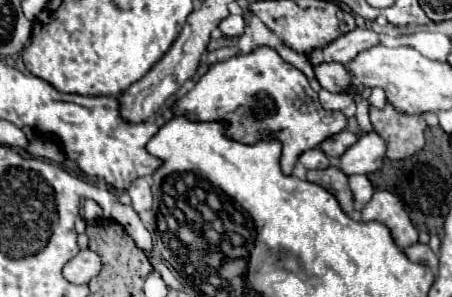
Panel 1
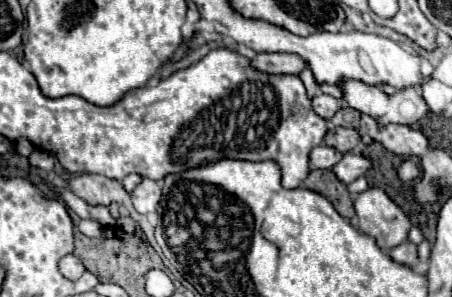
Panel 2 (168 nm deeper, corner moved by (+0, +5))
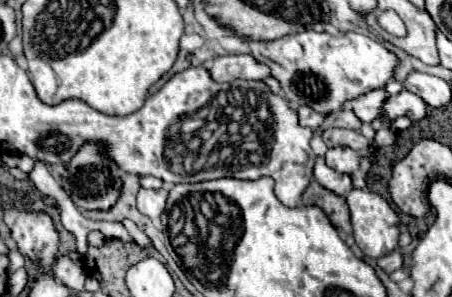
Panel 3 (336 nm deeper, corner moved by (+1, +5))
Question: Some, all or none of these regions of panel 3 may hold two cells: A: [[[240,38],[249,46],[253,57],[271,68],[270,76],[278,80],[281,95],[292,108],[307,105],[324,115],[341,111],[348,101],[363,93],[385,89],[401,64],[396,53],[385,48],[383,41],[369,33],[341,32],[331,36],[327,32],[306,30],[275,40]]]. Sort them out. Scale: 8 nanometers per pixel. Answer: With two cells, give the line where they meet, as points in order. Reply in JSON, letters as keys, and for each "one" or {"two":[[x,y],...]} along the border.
{"A":"one"}

